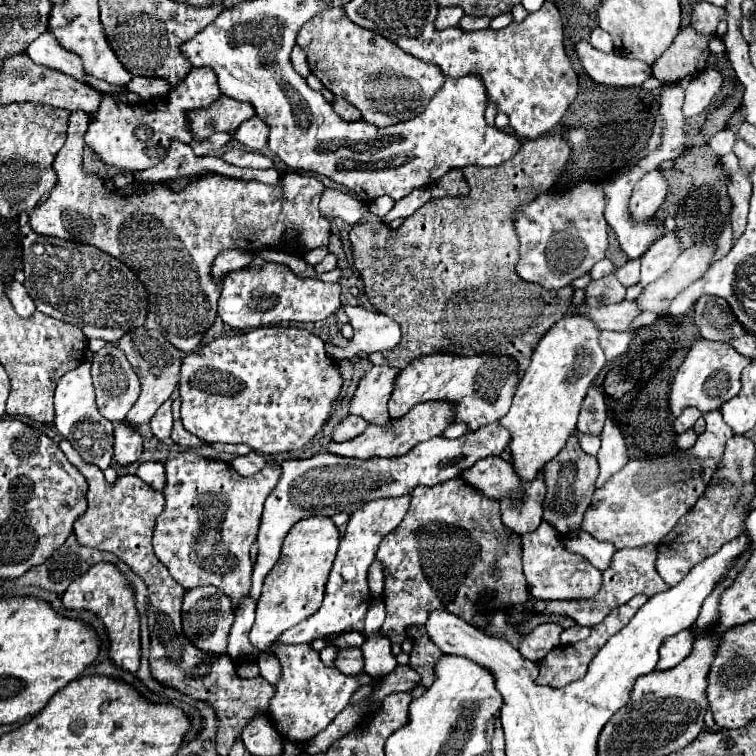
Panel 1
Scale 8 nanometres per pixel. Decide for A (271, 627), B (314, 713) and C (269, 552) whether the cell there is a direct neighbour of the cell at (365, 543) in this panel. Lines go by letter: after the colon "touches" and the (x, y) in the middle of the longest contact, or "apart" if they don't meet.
A: touches (323, 594)
B: touches (291, 643)
C: touches (377, 499)

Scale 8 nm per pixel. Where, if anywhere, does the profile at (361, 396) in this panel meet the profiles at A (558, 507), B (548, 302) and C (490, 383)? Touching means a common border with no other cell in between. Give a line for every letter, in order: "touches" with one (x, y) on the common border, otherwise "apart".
A: apart
B: touches (386, 365)
C: touches (390, 396)

